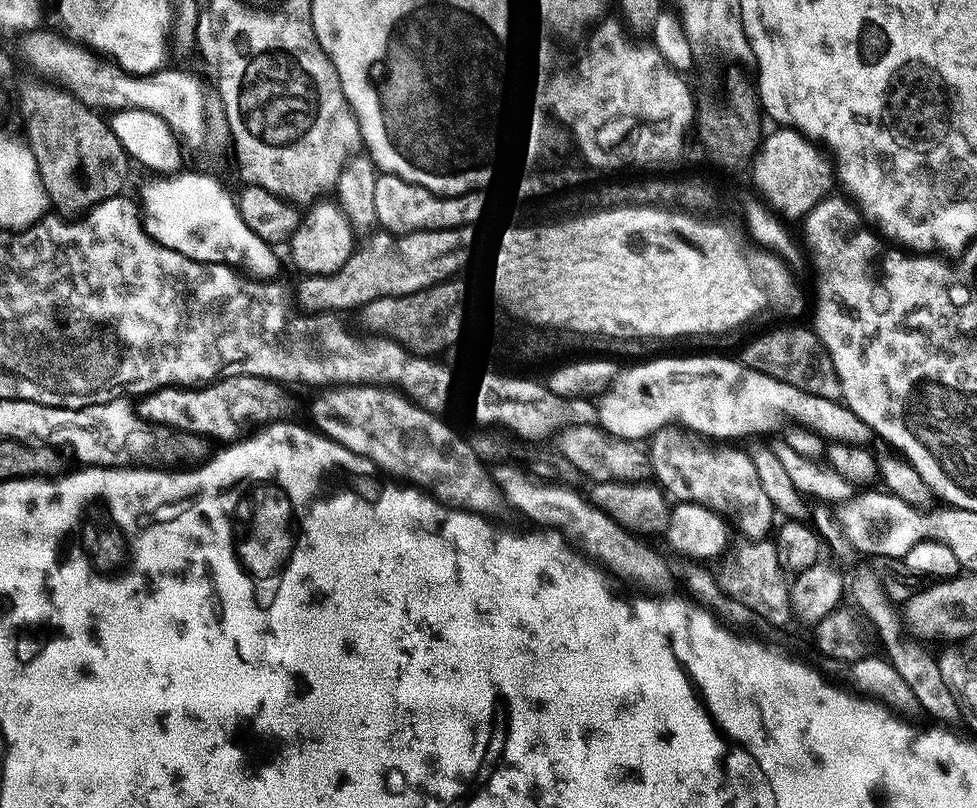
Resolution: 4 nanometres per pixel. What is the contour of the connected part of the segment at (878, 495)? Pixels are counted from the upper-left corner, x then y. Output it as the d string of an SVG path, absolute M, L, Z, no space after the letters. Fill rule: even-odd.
M876 488L853 493L834 506L834 519L853 549L864 556L884 556L903 559L918 542L926 540L926 511L915 509L893 494Z

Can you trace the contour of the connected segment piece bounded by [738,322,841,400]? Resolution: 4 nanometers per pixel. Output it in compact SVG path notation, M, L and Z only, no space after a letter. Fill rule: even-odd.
M788 322L785 328L772 328L761 336L756 336L738 353L740 363L748 368L758 370L767 376L785 380L798 390L806 390L818 398L840 400L840 383L834 370L834 362L830 354L821 346L819 338L811 327Z

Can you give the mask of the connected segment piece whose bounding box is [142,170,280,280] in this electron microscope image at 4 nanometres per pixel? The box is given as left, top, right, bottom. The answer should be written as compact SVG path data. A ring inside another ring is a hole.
M183 171L178 175L169 175L167 178L156 178L153 184L148 184L144 188L144 204L142 200L142 219L144 221L144 228L147 229L148 235L155 237L160 244L166 245L168 248L173 248L174 250L178 250L178 254L186 254L186 258L190 258L191 260L197 260L198 262L202 262L203 264L226 264L229 268L233 270L239 270L241 273L249 272L252 276L257 276L260 280L272 280L276 275L280 272L280 260L276 257L276 248L273 247L271 243L264 241L262 238L258 236L258 234L254 234L248 226L242 220L242 215L239 214L239 210L237 208L237 201L235 199L230 198L230 200L226 198L220 197L220 192L217 186L214 184L213 180L205 174L203 171L200 172L187 172Z

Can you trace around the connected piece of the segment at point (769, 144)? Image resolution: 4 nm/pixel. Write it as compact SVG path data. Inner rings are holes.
M780 126L775 130L777 132L770 133L759 145L750 173L760 200L777 217L799 221L813 211L812 207L823 198L824 191L834 184L834 174L829 161L820 157L815 143L809 142L794 128Z

